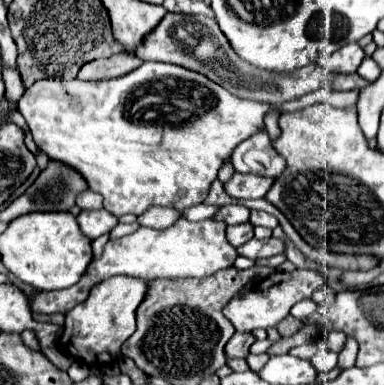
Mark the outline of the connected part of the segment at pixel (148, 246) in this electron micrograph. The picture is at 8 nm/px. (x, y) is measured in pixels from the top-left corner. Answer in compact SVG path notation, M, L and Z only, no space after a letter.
M179 218L173 226L165 230L153 230L153 228L139 228L137 232L123 236L123 238L113 238L105 244L101 258L93 260L81 280L65 290L55 290L55 292L37 292L29 296L31 312L39 314L65 314L73 306L81 304L87 300L91 288L111 276L133 276L141 280L155 280L155 278L167 278L167 280L177 280L177 278L205 278L211 276L219 270L225 270L233 266L237 252L233 246L229 246L225 238L225 224L223 222L213 222L213 220L201 220L201 222L189 222L185 218Z

